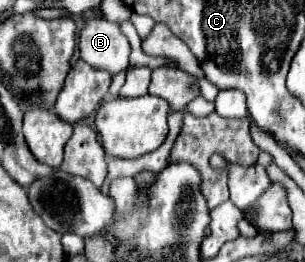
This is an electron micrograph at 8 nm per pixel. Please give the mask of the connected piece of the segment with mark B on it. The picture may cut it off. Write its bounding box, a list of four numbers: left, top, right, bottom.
[79,18,129,74]

